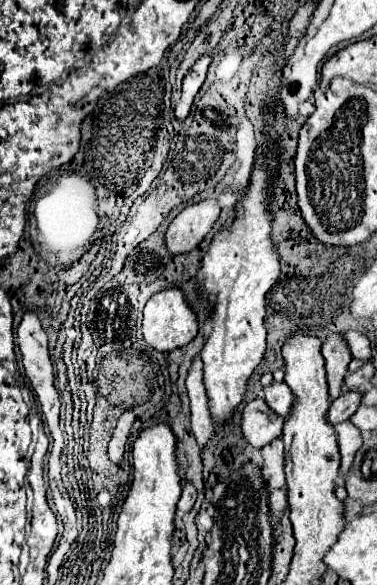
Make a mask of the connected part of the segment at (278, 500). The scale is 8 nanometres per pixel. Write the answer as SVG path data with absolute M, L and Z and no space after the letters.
M286 487L274 489L272 495L270 495L270 511L272 511L272 517L274 517L276 511L286 509L286 505L288 505L288 503L286 503Z

